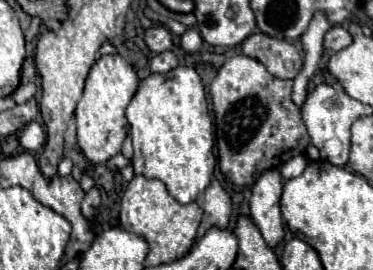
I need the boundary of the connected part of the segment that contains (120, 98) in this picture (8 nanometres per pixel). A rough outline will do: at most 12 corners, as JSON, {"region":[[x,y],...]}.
{"region":[[102,56],[76,106],[88,162],[116,156],[128,134],[124,110],[138,88],[134,68]]}

